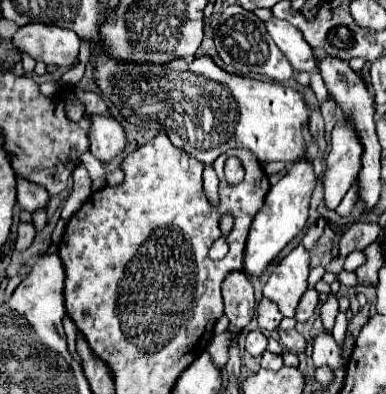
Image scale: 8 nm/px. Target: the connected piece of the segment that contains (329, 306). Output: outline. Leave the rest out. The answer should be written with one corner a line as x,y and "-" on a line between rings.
334,282
330,285
331,292
329,294
329,298
320,308
320,318
323,323
323,327
326,331
332,332
334,327
335,318
339,313
339,304
336,298
336,294
340,289
340,282

